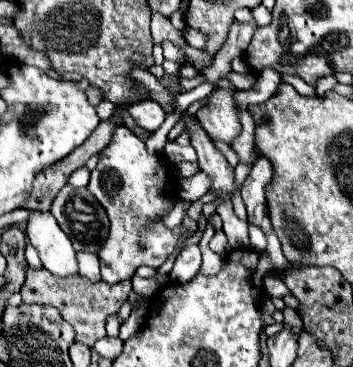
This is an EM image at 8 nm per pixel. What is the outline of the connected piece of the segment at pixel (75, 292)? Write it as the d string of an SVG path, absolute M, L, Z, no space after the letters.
M27 268L27 278L21 288L21 298L25 304L47 304L61 312L61 316L75 328L75 342L85 346L93 346L99 338L105 336L105 322L111 314L115 314L127 300L131 292L131 280L123 280L121 284L107 282L89 282L83 276L67 276L59 278L45 268L35 270Z

